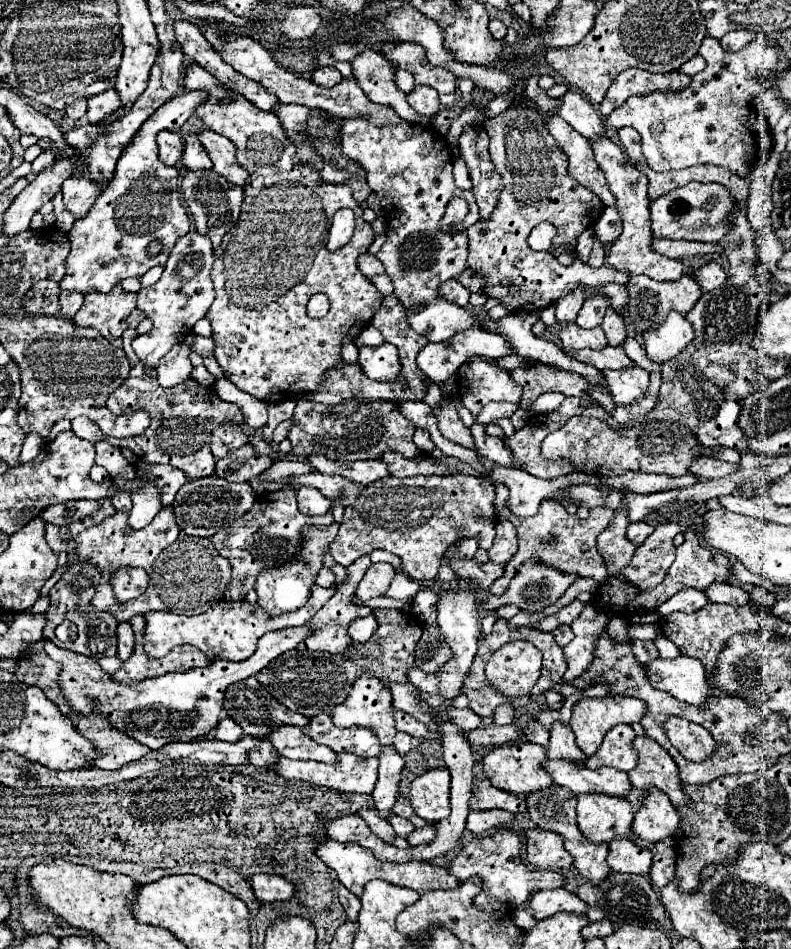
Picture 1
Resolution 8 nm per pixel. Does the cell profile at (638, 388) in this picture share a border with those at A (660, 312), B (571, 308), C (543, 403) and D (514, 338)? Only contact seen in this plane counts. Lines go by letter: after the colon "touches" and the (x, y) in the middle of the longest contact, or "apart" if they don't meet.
A: apart
B: apart
C: apart
D: touches (604, 379)

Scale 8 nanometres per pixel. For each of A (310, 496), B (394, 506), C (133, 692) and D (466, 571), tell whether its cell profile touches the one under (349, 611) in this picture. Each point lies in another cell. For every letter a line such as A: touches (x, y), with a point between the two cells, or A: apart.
A: apart
B: touches (357, 557)
C: touches (308, 636)
D: apart

